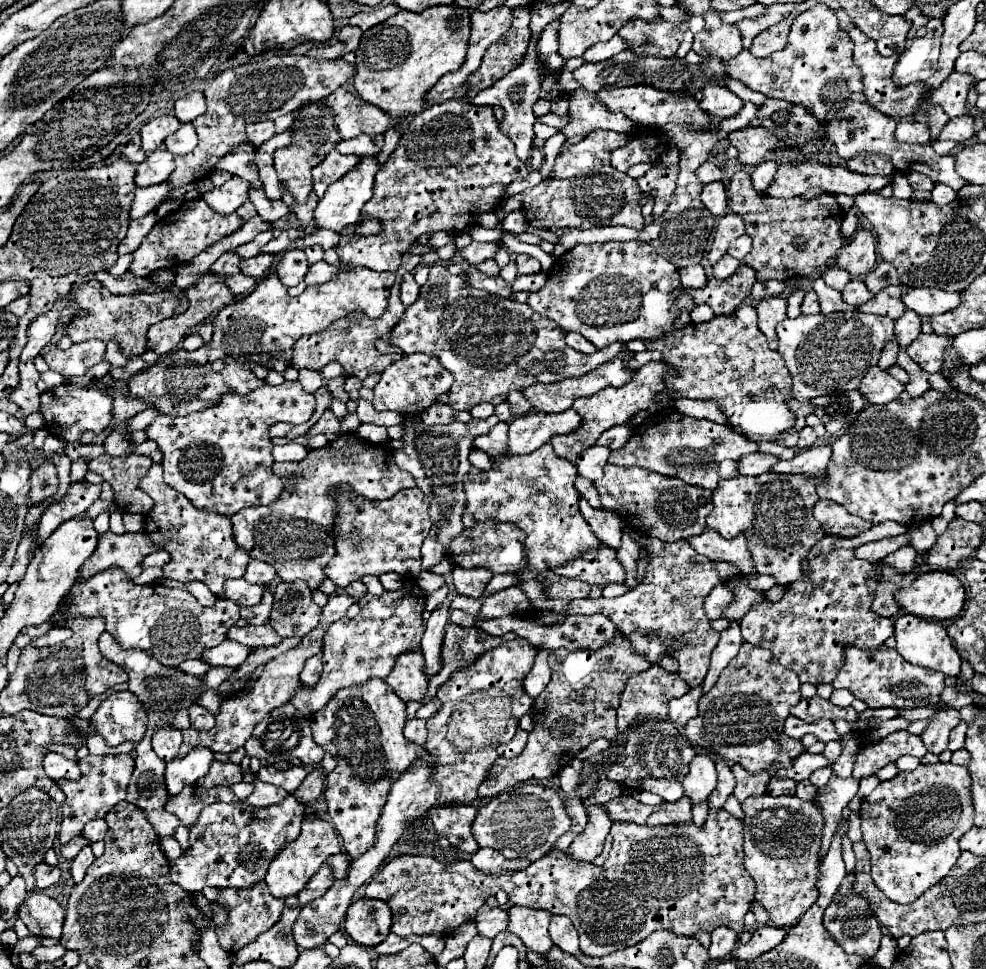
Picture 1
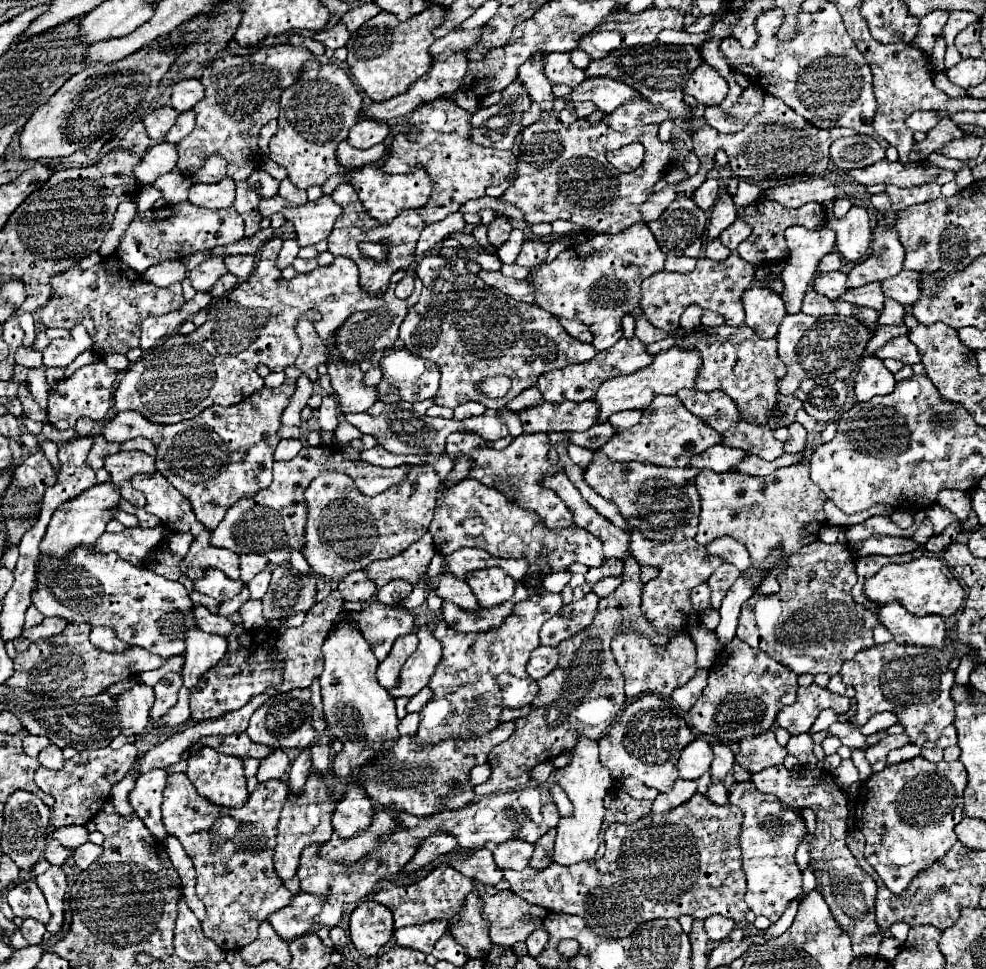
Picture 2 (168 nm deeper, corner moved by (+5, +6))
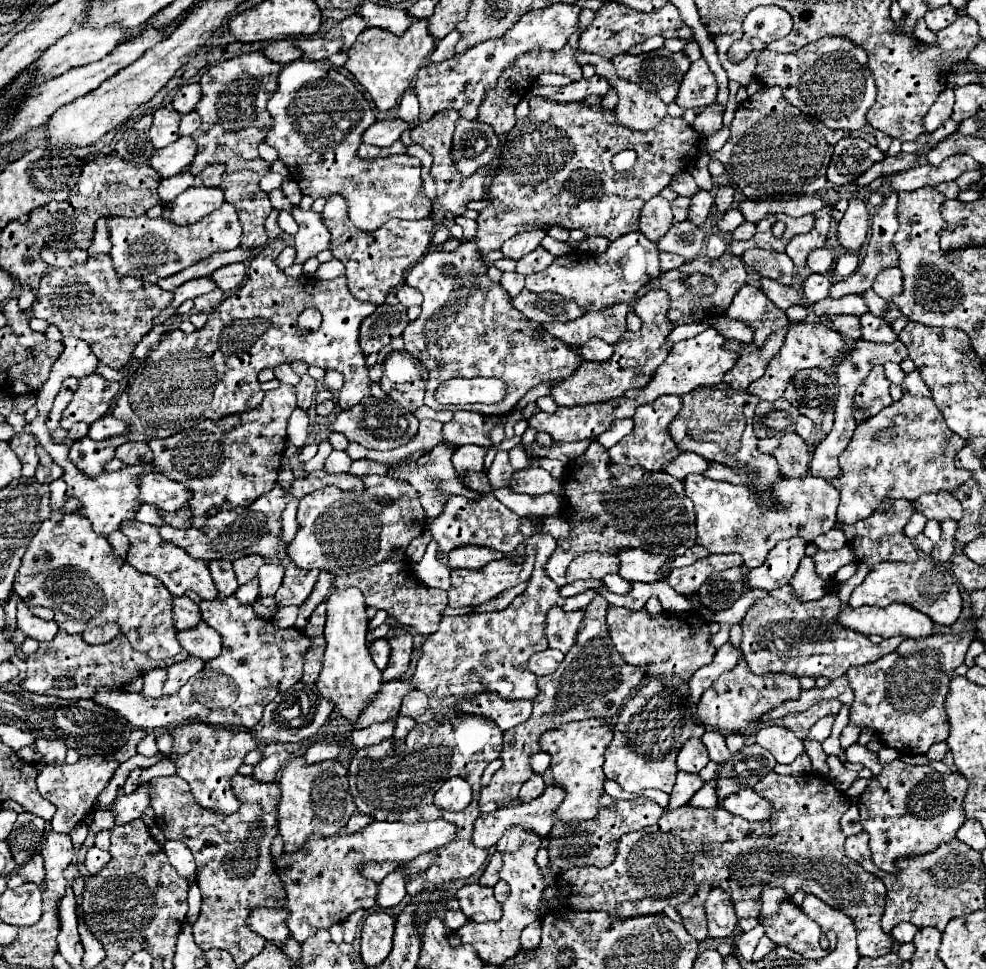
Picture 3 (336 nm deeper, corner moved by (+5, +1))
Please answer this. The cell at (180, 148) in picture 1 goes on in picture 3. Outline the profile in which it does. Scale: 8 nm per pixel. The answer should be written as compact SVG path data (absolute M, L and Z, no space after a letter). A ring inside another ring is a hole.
M189 112L189 114L183 114L181 118L181 128L179 128L179 134L181 136L191 136L197 128L201 126L201 118L197 112Z

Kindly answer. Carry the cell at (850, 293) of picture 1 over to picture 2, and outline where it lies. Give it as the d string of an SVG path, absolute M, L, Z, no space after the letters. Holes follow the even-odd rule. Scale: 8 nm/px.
M841 271L835 273L827 273L827 275L819 275L815 279L815 289L819 289L819 293L823 293L829 299L839 299L845 291L847 291L847 275Z

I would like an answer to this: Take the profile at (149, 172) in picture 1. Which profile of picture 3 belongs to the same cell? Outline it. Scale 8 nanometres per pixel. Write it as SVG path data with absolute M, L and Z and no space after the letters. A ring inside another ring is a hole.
M181 136L167 148L155 150L151 156L151 166L161 174L161 178L169 178L183 172L193 162L195 154L197 154L195 140L189 136Z

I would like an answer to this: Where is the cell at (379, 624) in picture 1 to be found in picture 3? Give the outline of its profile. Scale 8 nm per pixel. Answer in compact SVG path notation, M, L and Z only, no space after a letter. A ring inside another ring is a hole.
M379 638L379 640L375 640L369 645L369 652L375 666L379 670L383 670L389 662L389 642L385 638Z

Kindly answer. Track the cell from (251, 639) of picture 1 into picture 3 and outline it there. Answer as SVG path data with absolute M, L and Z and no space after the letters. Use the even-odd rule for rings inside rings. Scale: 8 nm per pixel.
M187 596L173 598L173 626L175 630L191 630L201 620L199 606Z

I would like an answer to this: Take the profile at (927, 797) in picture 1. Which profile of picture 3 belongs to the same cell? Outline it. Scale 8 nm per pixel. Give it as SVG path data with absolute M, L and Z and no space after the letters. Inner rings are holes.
M893 760L883 766L883 772L875 776L867 790L859 798L859 812L863 830L871 836L873 862L891 874L899 868L895 860L907 856L919 856L935 850L939 842L949 842L955 838L963 814L963 798L967 792L967 780L963 774L941 774L927 766L909 766L901 760Z

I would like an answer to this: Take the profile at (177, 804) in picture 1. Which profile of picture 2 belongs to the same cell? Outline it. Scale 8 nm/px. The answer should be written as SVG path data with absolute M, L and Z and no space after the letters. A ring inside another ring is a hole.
M173 773L167 779L161 805L163 825L167 833L181 841L183 849L195 865L197 895L207 909L207 919L201 923L203 933L223 951L239 951L243 945L249 945L257 937L259 923L265 921L271 913L289 905L293 899L287 887L275 877L273 869L275 829L287 795L287 783L281 779L269 779L257 785L243 807L228 808L201 797L185 773ZM223 815L247 821L247 825L251 825L251 833L245 833L245 837L237 837L235 841L223 841L223 845L219 845L219 853L211 853L207 829L213 825L214 819Z

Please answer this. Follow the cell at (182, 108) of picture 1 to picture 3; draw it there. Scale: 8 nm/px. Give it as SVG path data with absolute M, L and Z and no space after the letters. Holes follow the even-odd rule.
M187 84L187 86L179 88L179 92L173 100L173 108L179 114L191 112L191 110L195 110L195 104L199 102L199 98L201 98L201 86L199 84Z

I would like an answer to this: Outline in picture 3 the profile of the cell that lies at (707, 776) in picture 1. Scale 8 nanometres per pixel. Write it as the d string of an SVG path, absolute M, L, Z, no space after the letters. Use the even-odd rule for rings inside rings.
M689 738L677 754L677 768L683 772L699 772L701 768L707 766L707 762L709 762L707 748L699 738Z

